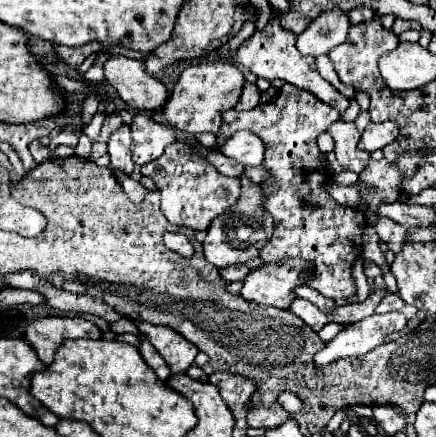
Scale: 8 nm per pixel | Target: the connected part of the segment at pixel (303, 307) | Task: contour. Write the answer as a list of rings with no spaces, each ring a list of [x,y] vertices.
[[[301,298],[293,300],[291,306],[289,306],[289,310],[293,314],[297,314],[305,324],[309,324],[315,332],[319,332],[327,324],[327,316],[319,308],[315,308],[311,302],[305,302]]]

